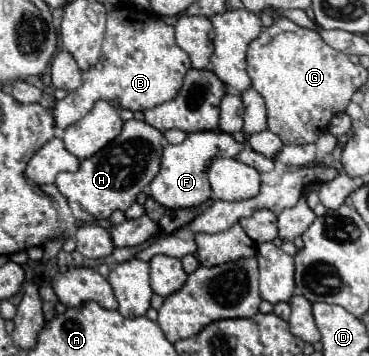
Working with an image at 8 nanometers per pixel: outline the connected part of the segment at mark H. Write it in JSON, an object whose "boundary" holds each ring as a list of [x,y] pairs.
{"boundary":[[[129,120],[123,124],[121,134],[97,154],[83,160],[77,172],[59,174],[55,186],[67,198],[73,216],[85,224],[93,224],[97,220],[109,218],[115,210],[125,212],[135,202],[137,194],[143,192],[143,188],[149,186],[149,182],[159,172],[161,152],[163,134],[145,122]]]}

